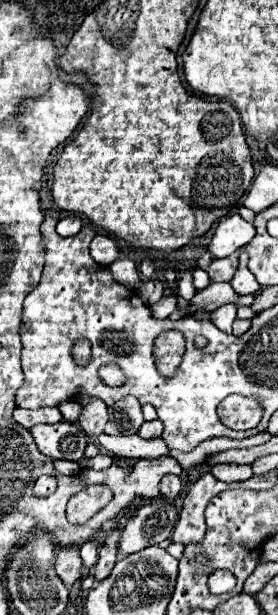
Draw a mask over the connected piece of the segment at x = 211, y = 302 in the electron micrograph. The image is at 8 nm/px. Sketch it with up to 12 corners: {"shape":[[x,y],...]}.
{"shape":[[213,282],[191,298],[197,308],[217,310],[223,304],[251,306],[255,296],[239,296],[229,282]]}

